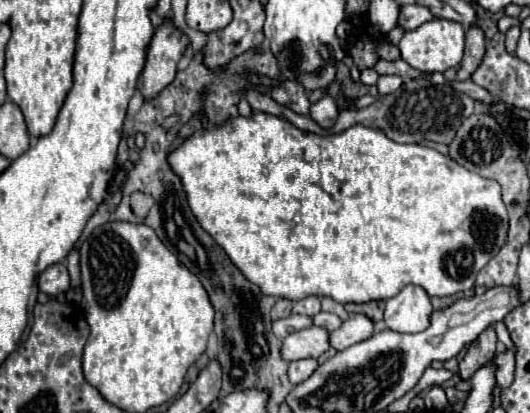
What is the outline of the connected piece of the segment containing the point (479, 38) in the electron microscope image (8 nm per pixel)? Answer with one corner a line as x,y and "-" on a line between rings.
469,27
465,33
465,55
463,61
459,63
459,73
457,81
467,81
471,79
473,71
481,65
485,57
485,37
479,27

